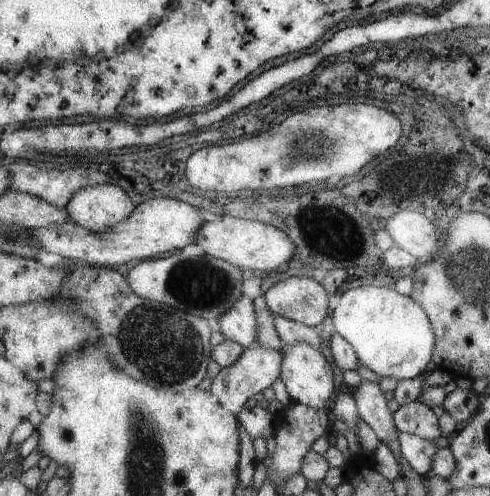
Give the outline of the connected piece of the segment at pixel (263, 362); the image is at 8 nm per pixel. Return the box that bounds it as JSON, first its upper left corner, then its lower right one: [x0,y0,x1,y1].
[209,341,283,416]

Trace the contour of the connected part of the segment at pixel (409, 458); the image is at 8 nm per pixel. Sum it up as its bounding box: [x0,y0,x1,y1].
[397,432,437,475]

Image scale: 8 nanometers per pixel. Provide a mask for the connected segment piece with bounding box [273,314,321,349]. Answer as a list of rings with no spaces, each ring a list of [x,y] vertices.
[[[277,314],[273,316],[273,326],[275,326],[277,336],[285,345],[291,346],[291,344],[303,342],[303,344],[309,344],[309,346],[319,349],[321,329],[318,326],[308,327]]]

